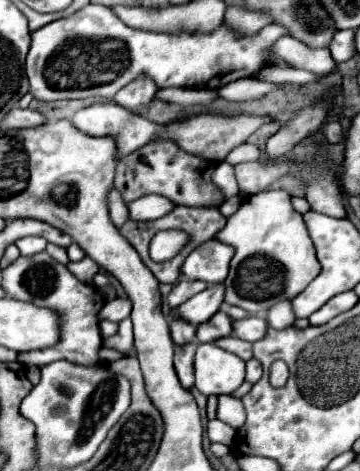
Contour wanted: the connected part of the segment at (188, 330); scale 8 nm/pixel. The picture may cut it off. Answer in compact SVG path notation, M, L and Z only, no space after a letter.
M173 320L171 322L171 336L173 336L173 342L183 346L183 344L189 344L189 342L197 342L195 340L195 326L183 322L183 320Z

